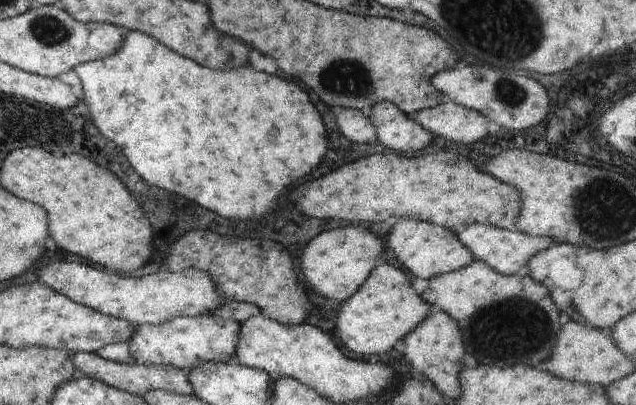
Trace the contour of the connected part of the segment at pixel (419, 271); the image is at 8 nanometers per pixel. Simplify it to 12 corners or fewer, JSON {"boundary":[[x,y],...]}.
{"boundary":[[399,220],[395,258],[421,280],[475,262],[447,228]]}

